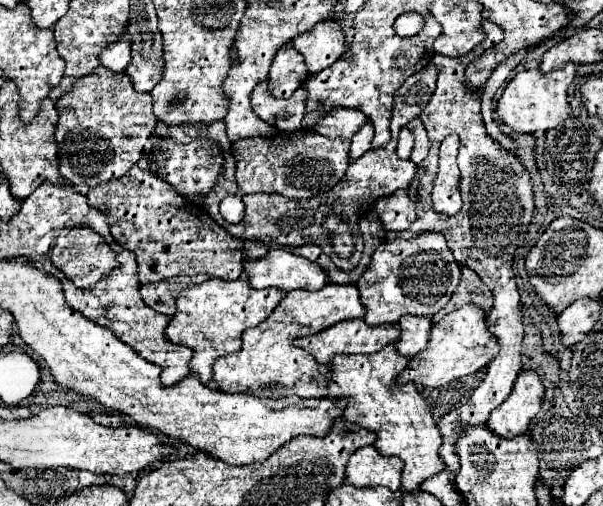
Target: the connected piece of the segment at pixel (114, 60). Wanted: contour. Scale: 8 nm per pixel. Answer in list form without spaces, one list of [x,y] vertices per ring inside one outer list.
[[[125,33],[115,45],[111,45],[109,49],[105,49],[105,53],[101,53],[101,65],[113,71],[123,71],[125,65],[131,61],[131,47],[129,47],[129,33]]]

